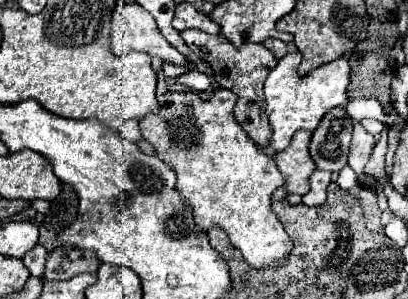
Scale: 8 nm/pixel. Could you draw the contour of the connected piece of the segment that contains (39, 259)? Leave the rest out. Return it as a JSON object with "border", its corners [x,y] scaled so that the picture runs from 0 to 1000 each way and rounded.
{"border":[[[83,819],[83,833],[74,833],[74,839],[54,860],[54,880],[59,880],[64,900],[74,906],[74,920],[103,926],[113,860],[118,860],[118,839],[113,839],[103,819]]]}

